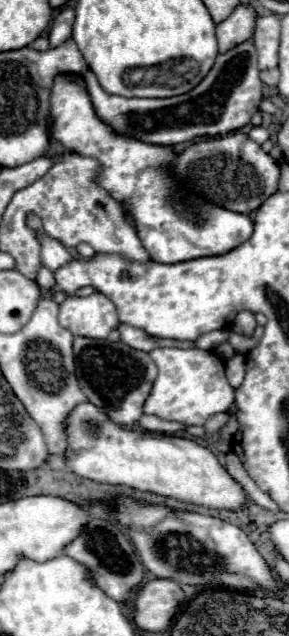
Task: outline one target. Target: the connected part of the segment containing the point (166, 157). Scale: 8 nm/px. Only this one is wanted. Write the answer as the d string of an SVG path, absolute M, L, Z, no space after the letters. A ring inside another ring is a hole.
M58 74L50 92L52 138L66 150L92 156L100 162L98 184L132 216L138 238L150 258L164 264L176 264L202 256L226 254L244 244L254 230L250 216L224 210L222 206L202 202L198 196L184 196L176 182L170 162L176 158L172 146L156 146L116 134L104 124L90 102L86 82L80 74Z

